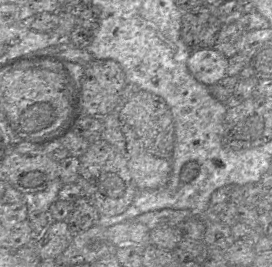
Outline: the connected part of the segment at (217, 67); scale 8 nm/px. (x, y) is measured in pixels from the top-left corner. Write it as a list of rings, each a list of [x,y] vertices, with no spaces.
[[[213,49],[192,50],[188,69],[202,84],[211,86],[227,75],[228,58]]]

